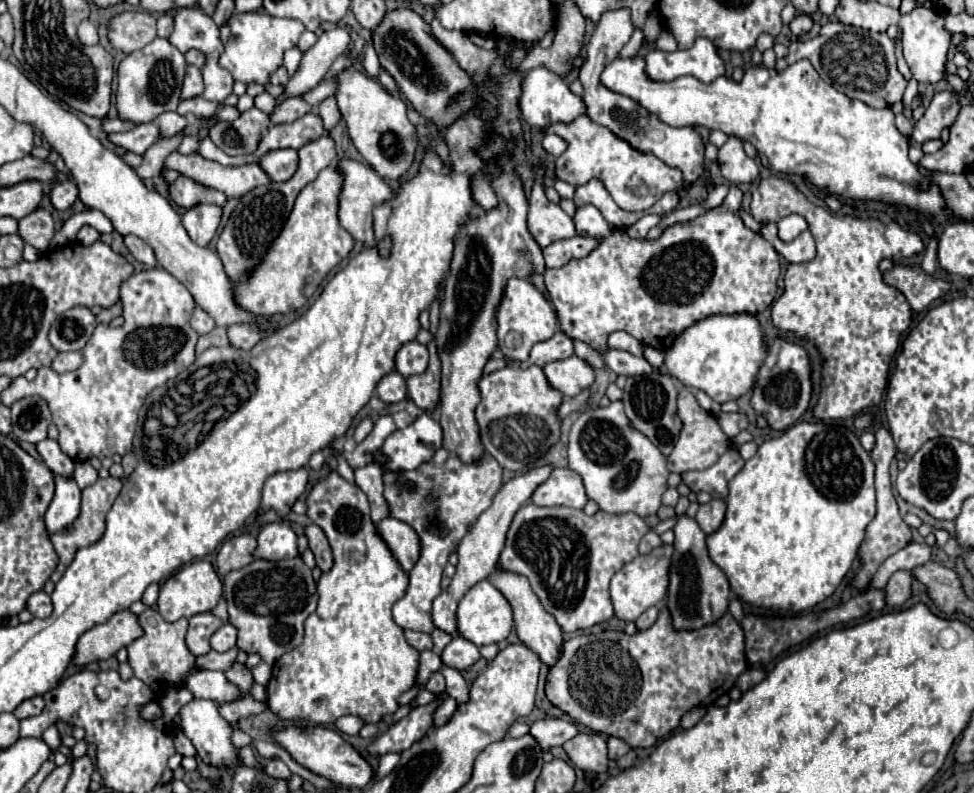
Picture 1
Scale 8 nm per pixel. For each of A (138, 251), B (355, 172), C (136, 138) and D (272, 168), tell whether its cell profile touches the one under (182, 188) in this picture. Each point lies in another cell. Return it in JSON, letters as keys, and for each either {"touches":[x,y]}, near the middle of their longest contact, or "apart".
{"A":"apart","B":"apart","C":"apart","D":"apart"}

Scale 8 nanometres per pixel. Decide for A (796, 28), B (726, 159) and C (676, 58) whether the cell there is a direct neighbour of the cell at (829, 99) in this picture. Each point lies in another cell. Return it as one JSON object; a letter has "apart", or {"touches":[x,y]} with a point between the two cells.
{"A":"apart","B":{"touches":[736,136]},"C":{"touches":[679,76]}}

